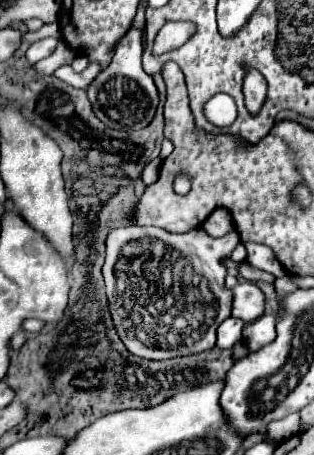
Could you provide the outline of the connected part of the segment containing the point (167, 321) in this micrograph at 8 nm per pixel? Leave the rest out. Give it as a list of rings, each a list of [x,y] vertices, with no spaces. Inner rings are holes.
[[[154,226],[110,229],[102,275],[112,323],[124,347],[132,355],[152,361],[212,349],[216,345],[216,329],[230,317],[232,305],[232,293],[216,281],[214,269],[226,269],[222,261],[232,255],[238,243],[240,237],[236,231],[214,239],[204,229],[182,234]],[[174,250],[181,255],[174,255]]]

